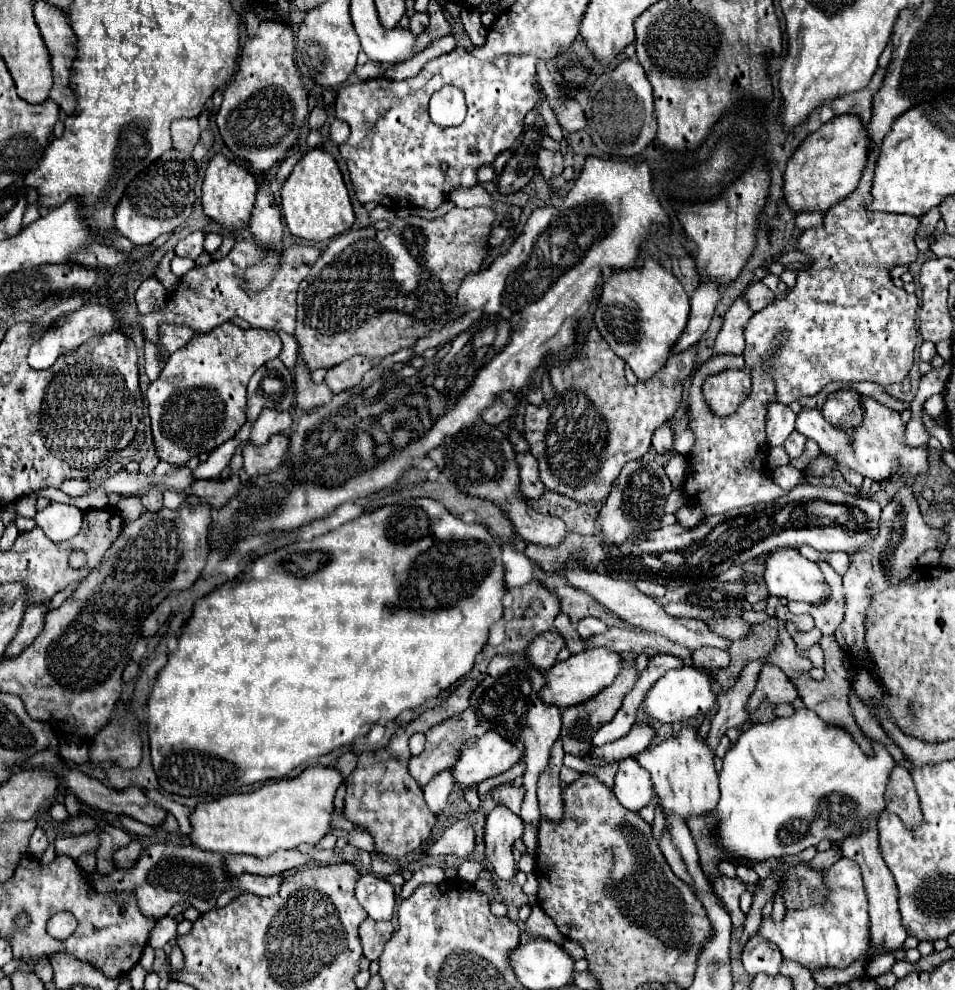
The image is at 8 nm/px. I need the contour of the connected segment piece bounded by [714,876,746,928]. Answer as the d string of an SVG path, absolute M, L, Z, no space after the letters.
M720 876L720 878L714 882L714 890L716 890L716 894L724 900L726 910L728 910L728 914L730 914L730 918L732 918L732 924L734 924L736 928L742 926L746 916L742 914L742 910L740 910L740 906L738 906L738 898L740 898L740 894L746 890L744 882L742 882L740 878Z

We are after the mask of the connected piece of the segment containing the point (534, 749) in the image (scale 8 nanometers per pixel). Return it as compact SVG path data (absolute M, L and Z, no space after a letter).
M510 652L510 654L498 654L490 660L486 678L478 684L476 692L470 698L470 708L450 720L444 720L444 724L438 724L426 732L426 750L410 760L410 774L414 780L418 780L420 786L426 786L438 772L452 768L458 760L458 754L464 748L464 742L474 736L482 736L488 730L498 732L510 742L522 742L524 744L524 762L526 762L526 774L524 774L524 788L526 794L530 794L530 784L536 784L540 772L548 764L550 748L560 736L560 708L554 704L544 704L540 698L540 690L546 686L546 676L542 670L538 670L524 652Z

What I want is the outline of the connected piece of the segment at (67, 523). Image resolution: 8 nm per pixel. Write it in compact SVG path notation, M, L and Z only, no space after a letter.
M52 502L48 508L40 510L34 520L50 540L64 542L80 532L82 516L84 514L76 506Z

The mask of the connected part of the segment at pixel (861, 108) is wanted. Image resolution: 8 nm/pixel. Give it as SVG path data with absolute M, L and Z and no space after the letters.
M878 68L866 88L834 98L832 100L834 112L838 116L840 114L860 114L864 126L868 126L866 122L870 122L870 118L872 118L872 98L878 92L878 88L882 88L882 80L884 80L884 68Z

